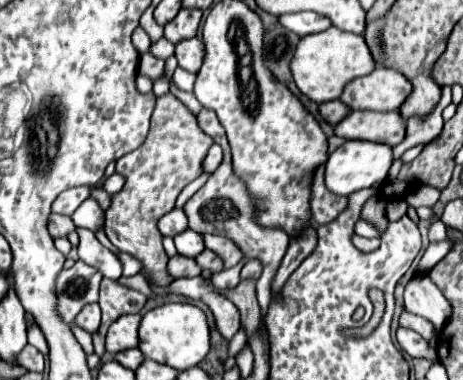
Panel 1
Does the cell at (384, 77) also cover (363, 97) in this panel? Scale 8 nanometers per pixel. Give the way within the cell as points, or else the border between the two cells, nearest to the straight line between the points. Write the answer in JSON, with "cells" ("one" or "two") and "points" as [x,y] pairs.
{"cells":"one","points":[[372,85]]}

